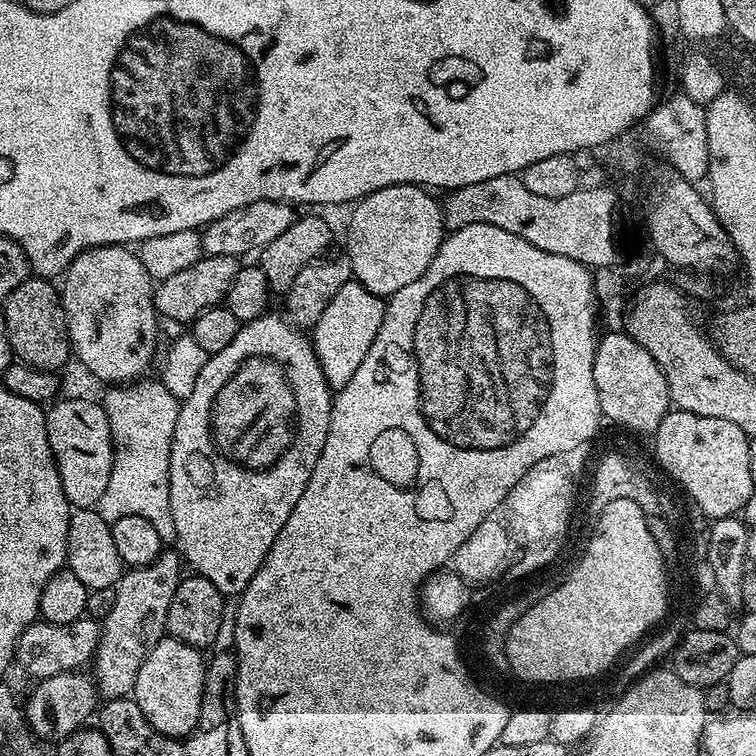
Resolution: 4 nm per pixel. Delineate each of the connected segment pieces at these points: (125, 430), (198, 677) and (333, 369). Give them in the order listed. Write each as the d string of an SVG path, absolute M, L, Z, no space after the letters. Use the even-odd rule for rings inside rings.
M148 379L109 387L102 397L112 435L112 469L98 511L109 522L138 514L158 530L161 541L172 542L176 531L170 514L170 446L181 401L159 379Z
M165 638L152 647L138 670L134 699L154 730L177 738L186 738L192 733L202 710L205 667L201 649L186 646L181 640Z
M353 278L342 286L342 290L338 290L338 294L334 294L334 298L330 298L330 306L322 310L322 318L318 318L316 325L310 329L310 339L329 388L338 390L346 386L346 382L354 378L354 370L362 366L366 350L370 350L382 326L385 303L385 297L374 295Z

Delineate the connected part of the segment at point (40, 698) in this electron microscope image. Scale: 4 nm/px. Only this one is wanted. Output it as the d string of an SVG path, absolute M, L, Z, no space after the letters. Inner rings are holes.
M70 671L54 674L53 677L37 679L32 685L32 693L28 701L22 704L22 715L27 720L31 735L45 736L51 742L65 740L67 736L73 736L93 719L98 708L98 693L91 675L84 672Z

